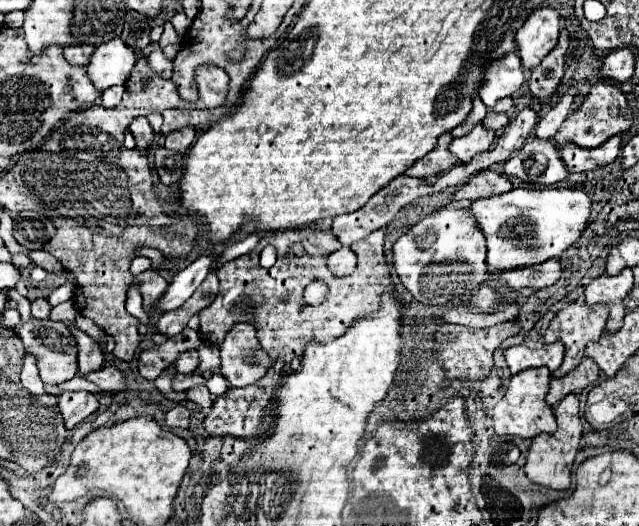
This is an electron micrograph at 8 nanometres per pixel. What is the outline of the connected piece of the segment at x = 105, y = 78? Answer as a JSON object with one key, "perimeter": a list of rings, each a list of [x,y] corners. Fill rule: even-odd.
{"perimeter":[[[120,38],[100,44],[86,66],[86,74],[96,90],[106,90],[116,84],[126,84],[132,66],[136,64],[136,54],[132,48],[124,46]]]}

